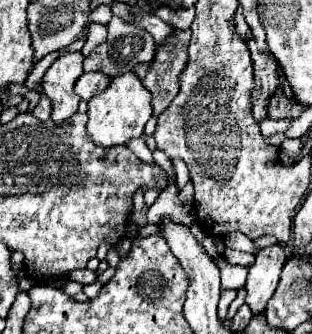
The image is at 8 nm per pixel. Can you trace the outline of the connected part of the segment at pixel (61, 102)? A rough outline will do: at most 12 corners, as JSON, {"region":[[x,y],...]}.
{"region":[[65,52],[43,76],[53,102],[51,120],[63,124],[81,98],[73,84],[83,74],[81,52]]}

